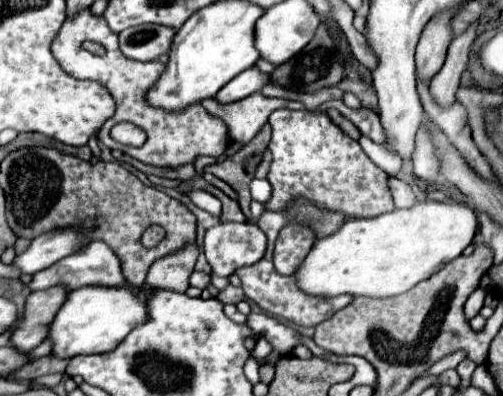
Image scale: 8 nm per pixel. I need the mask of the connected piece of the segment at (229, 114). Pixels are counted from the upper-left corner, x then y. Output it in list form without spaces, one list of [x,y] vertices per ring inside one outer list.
[[[253,93],[241,101],[221,105],[215,99],[207,99],[201,103],[213,117],[225,121],[227,133],[233,141],[247,145],[257,131],[267,123],[269,115],[277,109],[305,109],[301,101],[289,101],[289,99],[277,99],[277,97],[265,97],[263,93]]]

